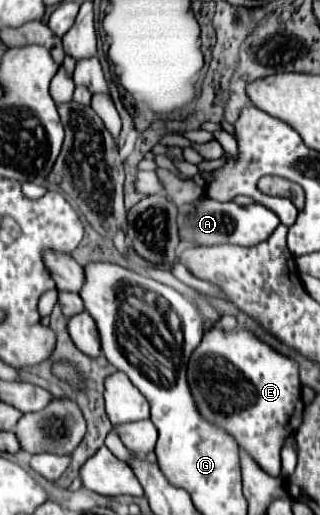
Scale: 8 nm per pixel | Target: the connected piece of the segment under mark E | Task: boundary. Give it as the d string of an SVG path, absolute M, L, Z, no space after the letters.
M216 325L192 351L186 377L200 415L230 433L260 469L278 477L280 449L286 437L296 433L304 415L298 365L246 329L222 331Z

